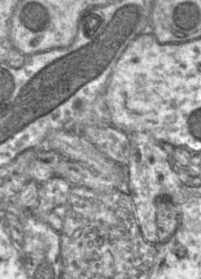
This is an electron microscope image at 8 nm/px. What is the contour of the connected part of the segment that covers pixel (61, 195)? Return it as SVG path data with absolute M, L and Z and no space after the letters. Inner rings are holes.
M54 176L39 187L39 202L33 214L57 232L63 227L71 187L68 181L59 176Z

